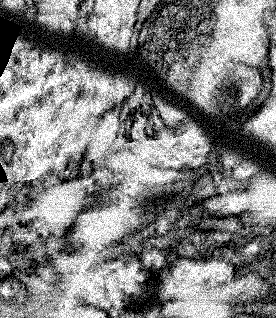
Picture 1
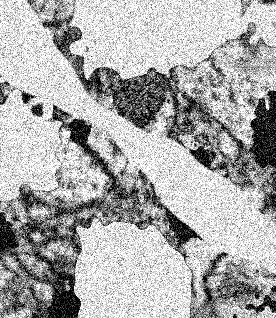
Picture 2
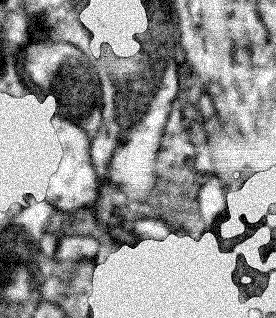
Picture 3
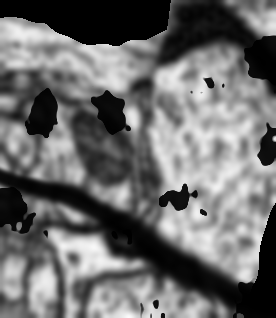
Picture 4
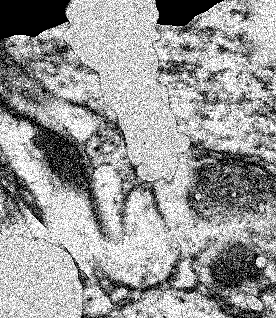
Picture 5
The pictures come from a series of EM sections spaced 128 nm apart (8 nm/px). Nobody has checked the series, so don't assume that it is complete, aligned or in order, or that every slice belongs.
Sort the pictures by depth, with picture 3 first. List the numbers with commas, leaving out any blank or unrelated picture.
3, 2, 1, 5, 4

